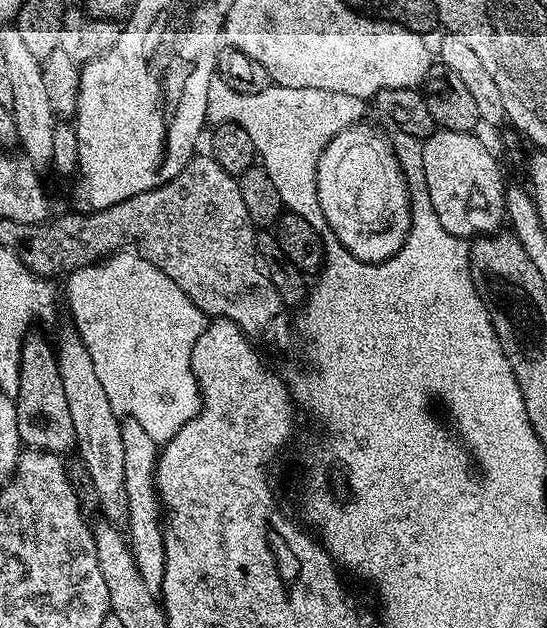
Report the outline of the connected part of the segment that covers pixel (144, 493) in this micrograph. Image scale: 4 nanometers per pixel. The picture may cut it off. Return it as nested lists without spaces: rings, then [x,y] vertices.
[[[131,418],[121,423],[123,453],[125,455],[125,492],[128,503],[128,519],[126,521],[126,536],[130,541],[132,557],[138,566],[138,574],[142,574],[142,582],[146,582],[149,588],[159,589],[162,582],[162,574],[166,570],[166,554],[164,553],[164,526],[162,523],[162,509],[160,507],[160,495],[156,492],[156,457],[158,445],[138,422]]]

